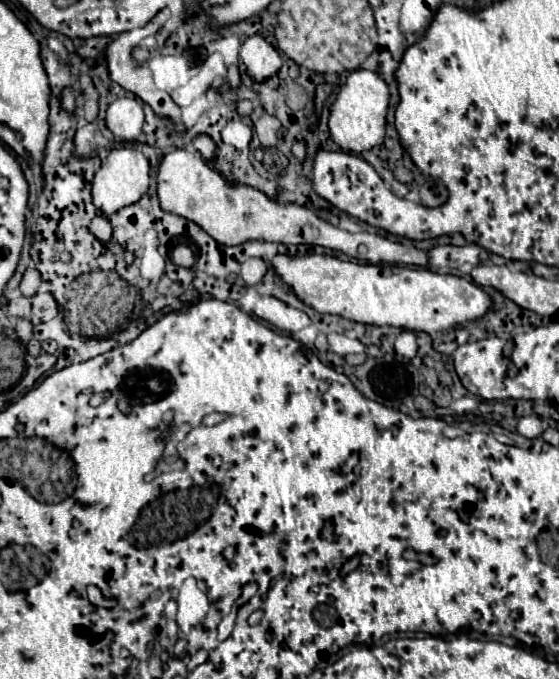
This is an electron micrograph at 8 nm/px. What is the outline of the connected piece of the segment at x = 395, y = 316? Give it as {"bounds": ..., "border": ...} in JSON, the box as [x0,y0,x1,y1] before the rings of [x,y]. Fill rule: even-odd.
{"bounds":[272,255,492,335],"border":[[[276,255],[272,265],[280,279],[318,313],[332,313],[370,325],[392,325],[436,335],[450,327],[472,323],[492,307],[492,301],[476,283],[464,277],[438,275],[428,267],[358,265],[328,255]]]}

